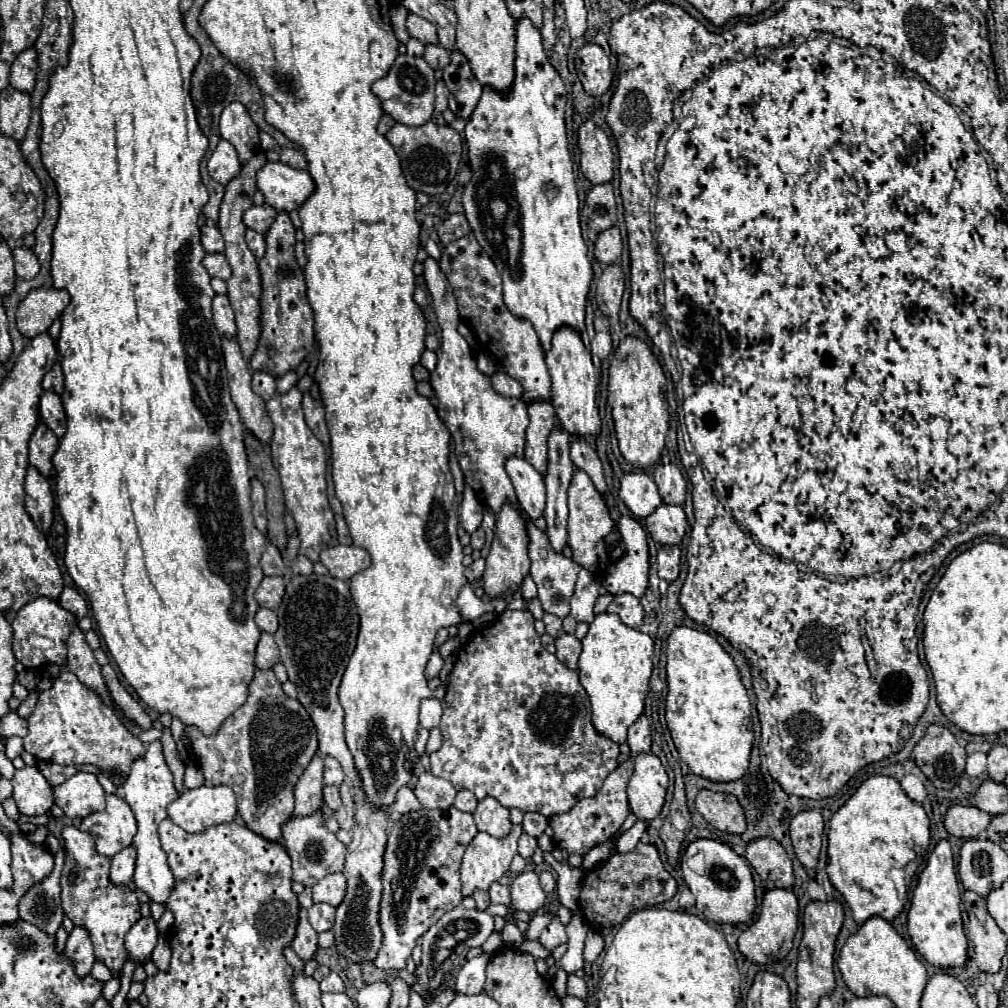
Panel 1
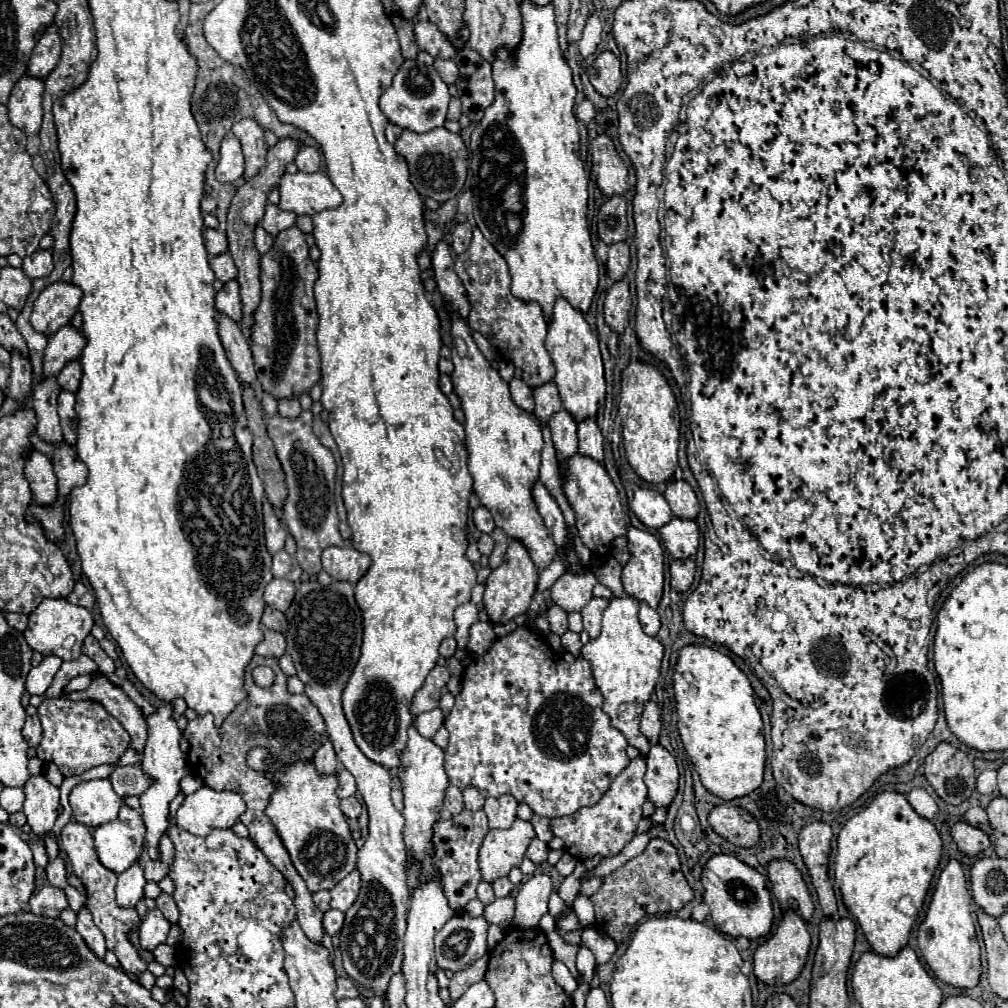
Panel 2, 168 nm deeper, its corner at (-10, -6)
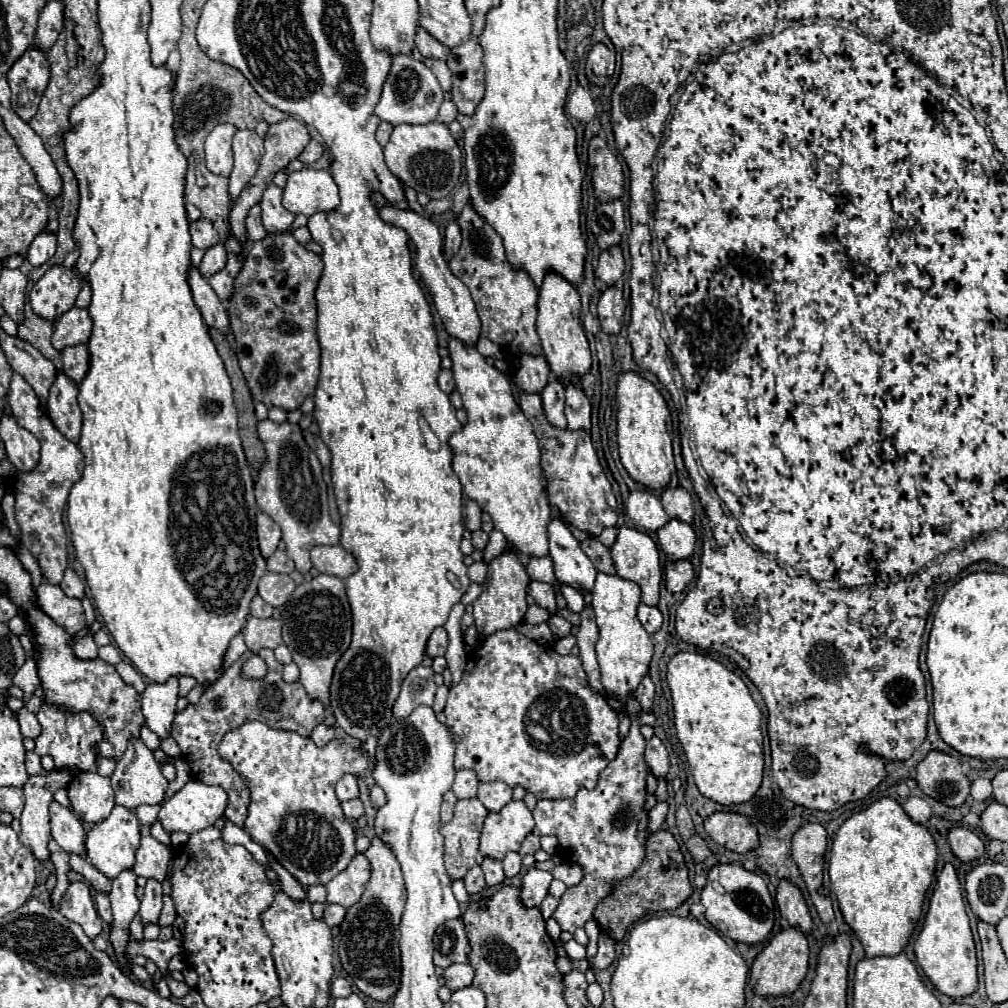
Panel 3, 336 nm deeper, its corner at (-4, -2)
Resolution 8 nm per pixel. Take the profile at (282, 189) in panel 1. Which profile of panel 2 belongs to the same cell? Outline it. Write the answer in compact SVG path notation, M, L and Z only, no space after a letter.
M284 173L278 183L278 191L278 207L296 215L314 215L342 203L340 191L324 173Z

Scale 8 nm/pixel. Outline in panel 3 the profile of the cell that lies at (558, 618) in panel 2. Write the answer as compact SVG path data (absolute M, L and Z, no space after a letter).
M530 581L530 585L528 585L528 593L534 597L536 605L548 609L552 615L556 613L556 595L554 595L554 587L552 587L550 583Z

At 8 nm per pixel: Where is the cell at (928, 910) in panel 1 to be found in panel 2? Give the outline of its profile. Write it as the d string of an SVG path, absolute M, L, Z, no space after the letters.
M950 859L938 877L926 917L918 927L918 947L928 967L934 971L934 975L940 981L960 989L974 987L980 979L980 969L982 969L980 947L976 941L976 931L970 915L970 903L972 903L972 897L966 887L963 868L956 859Z

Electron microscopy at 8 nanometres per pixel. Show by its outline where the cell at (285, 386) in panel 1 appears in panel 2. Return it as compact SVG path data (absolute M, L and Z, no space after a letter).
M296 397L280 399L280 403L278 403L278 413L280 413L282 417L298 417L300 411L302 411L302 409L300 409L300 403L298 403Z

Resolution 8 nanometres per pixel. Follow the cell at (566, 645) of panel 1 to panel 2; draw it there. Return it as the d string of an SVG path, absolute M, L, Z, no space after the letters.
M566 631L562 635L562 645L568 653L572 653L574 657L580 657L580 651L582 651L582 641L580 641L580 635L572 633L572 631Z

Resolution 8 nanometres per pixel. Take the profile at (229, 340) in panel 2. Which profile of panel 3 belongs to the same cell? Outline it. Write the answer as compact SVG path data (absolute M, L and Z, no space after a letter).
M196 267L188 269L188 285L190 285L190 291L192 291L194 303L200 309L206 325L214 327L214 329L218 329L226 335L230 331L226 307L222 305L222 301L218 299L218 295L210 287L210 283L200 275L200 271Z

